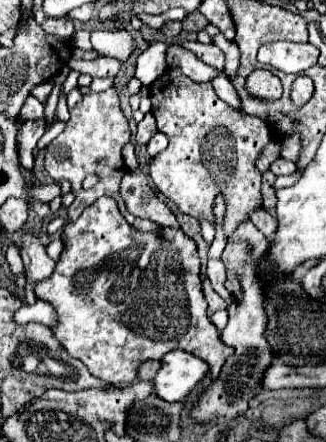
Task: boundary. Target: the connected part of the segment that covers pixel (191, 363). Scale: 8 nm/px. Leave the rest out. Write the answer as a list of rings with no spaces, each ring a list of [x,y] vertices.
[[[183,350],[163,356],[163,368],[155,376],[155,394],[167,402],[185,400],[185,396],[209,374],[207,362]]]

